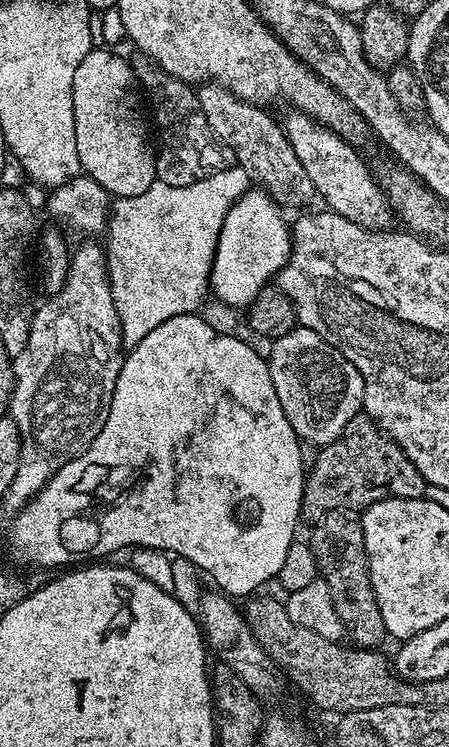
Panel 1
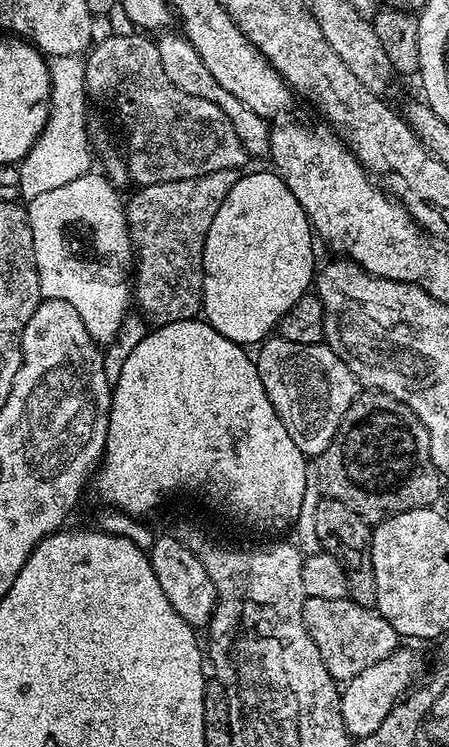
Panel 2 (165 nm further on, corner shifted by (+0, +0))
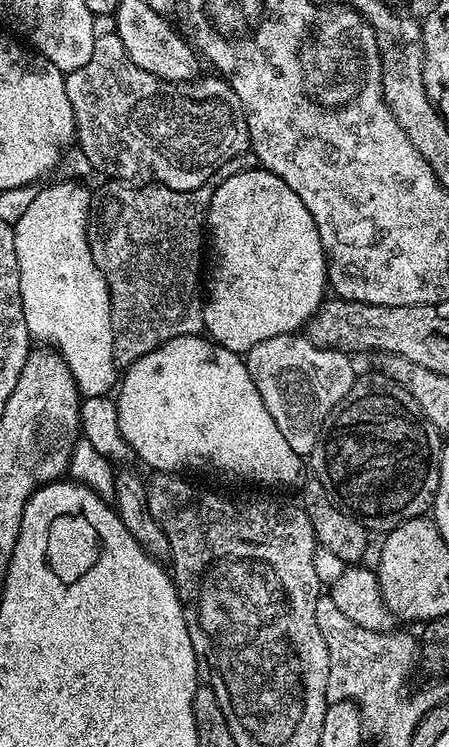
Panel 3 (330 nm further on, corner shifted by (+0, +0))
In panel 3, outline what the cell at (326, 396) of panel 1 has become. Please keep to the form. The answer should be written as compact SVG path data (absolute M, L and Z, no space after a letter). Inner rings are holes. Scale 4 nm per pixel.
M289 334L278 338L266 338L266 342L258 342L246 354L248 373L278 430L282 430L282 438L290 444L290 450L302 458L311 457L314 446L320 440L324 419L332 413L334 406L350 391L352 384L358 379L358 372L352 369L347 355L335 348L319 348L314 346L304 334Z

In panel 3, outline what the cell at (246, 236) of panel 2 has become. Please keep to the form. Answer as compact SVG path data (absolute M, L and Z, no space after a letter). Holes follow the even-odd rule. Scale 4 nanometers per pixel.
M257 166L219 181L214 190L214 198L208 207L206 232L210 237L210 252L212 248L212 269L209 272L207 269L206 272L206 299L202 304L204 332L215 343L222 345L223 348L231 352L247 354L251 348L258 346L258 342L266 342L266 338L278 338L279 336L299 333L319 311L320 305L326 299L324 288L326 292L329 287L328 257L324 255L322 238L318 238L318 226L314 226L314 218L310 218L310 210L306 210L306 206L302 206L302 198L298 198L298 194L294 194L294 190L290 190L290 186L286 186L286 182L282 182L282 178L278 178L263 166Z

